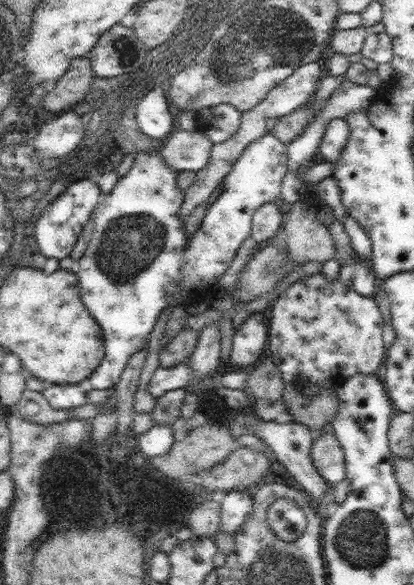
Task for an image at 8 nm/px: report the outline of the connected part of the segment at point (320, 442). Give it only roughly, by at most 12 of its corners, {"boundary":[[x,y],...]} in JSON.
{"boundary":[[335,432],[315,436],[311,458],[328,483],[346,478]]}

